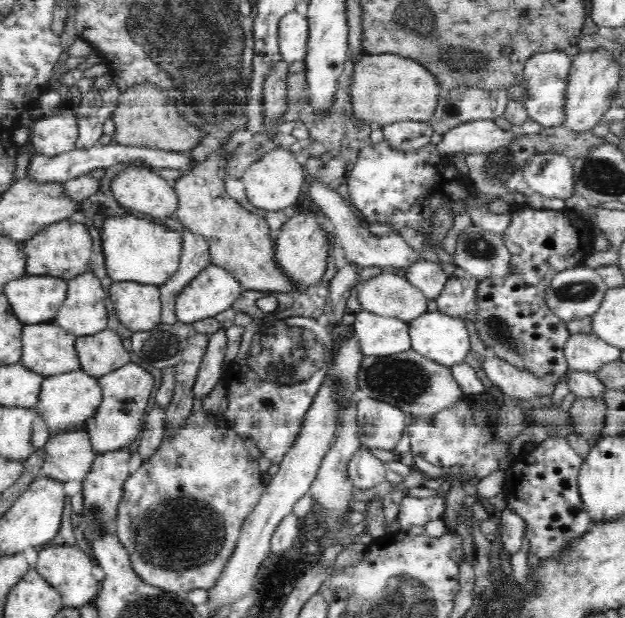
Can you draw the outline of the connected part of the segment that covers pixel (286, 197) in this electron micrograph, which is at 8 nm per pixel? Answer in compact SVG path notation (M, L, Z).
M279 147L266 152L258 161L253 162L241 181L246 188L244 203L254 210L279 211L285 207L296 206L301 187L305 182L306 171L301 163L298 163L288 148Z

